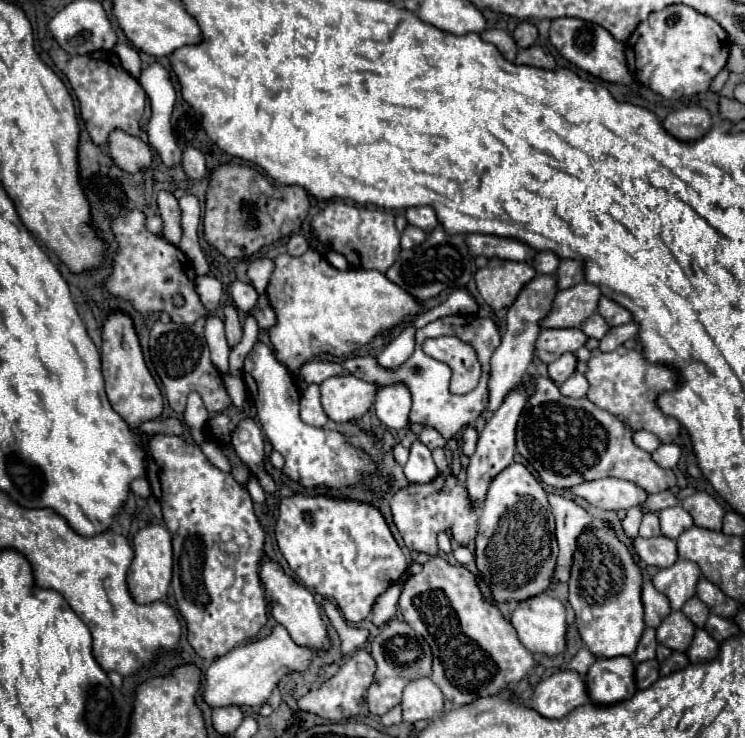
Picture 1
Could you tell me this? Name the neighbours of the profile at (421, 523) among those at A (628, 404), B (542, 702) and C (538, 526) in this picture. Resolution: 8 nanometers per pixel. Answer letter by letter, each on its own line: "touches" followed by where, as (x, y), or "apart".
A: apart
B: apart
C: touches (477, 525)

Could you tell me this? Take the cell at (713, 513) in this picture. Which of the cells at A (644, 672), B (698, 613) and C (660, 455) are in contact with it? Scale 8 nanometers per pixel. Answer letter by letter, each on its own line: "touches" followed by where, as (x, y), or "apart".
A: apart
B: apart
C: apart

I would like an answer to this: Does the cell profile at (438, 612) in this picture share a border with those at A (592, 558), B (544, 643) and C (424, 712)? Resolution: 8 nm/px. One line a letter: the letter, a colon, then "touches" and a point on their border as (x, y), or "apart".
A: apart
B: touches (519, 640)
C: touches (438, 688)

